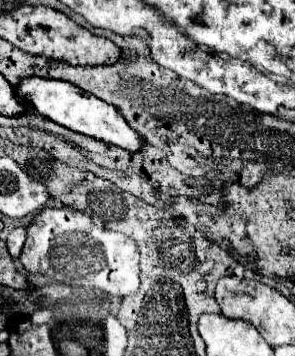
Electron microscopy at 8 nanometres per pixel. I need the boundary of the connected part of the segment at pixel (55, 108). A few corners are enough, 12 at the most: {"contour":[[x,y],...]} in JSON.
{"contour":[[26,78],[18,94],[72,132],[140,152],[112,104],[70,82]]}

